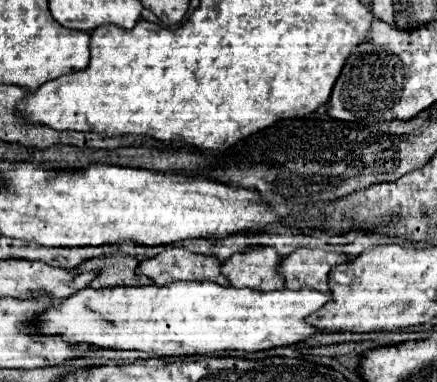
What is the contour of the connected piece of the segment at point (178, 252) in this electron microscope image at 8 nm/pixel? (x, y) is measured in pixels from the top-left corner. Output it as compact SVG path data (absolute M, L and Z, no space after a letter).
M168 246L168 250L158 254L156 258L140 262L136 272L148 276L156 286L178 280L216 282L220 286L226 286L226 278L220 274L218 258L194 254L182 246Z

